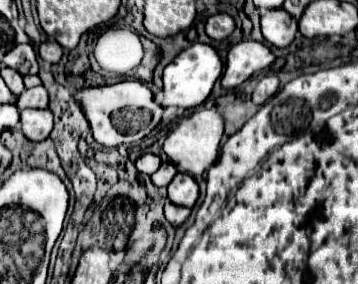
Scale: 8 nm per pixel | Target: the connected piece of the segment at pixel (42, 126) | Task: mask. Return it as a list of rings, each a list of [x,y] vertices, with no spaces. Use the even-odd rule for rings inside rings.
[[[21,110],[21,126],[23,126],[23,134],[33,140],[33,142],[41,142],[45,138],[49,138],[51,130],[53,130],[53,114],[51,110]]]

